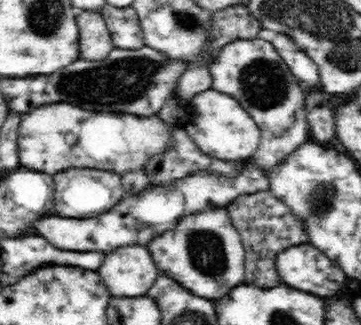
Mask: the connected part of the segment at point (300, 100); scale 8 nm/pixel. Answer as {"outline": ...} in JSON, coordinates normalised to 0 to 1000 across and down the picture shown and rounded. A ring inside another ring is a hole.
{"outline":[[[723,117],[640,123],[590,178],[582,222],[593,240],[587,271],[645,295],[723,394],[726,425],[698,477],[720,526],[756,532],[762,511],[856,428],[859,391],[842,332],[845,280],[759,135]]]}

